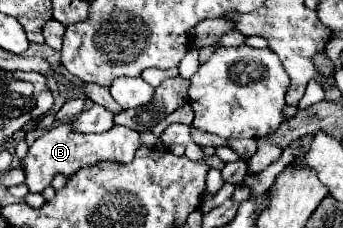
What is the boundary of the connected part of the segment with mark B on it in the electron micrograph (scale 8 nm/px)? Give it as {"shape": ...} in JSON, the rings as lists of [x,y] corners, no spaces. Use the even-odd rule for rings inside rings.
{"shape":[[[62,123],[52,131],[42,133],[28,149],[26,157],[20,159],[20,165],[26,173],[26,185],[32,193],[42,193],[52,177],[56,173],[64,173],[66,177],[70,173],[76,173],[76,169],[82,169],[84,165],[94,165],[98,161],[120,161],[120,163],[130,163],[134,159],[134,153],[138,149],[138,133],[132,129],[124,127],[114,127],[114,131],[108,131],[104,135],[82,135],[82,133],[72,133],[70,123]]]}

